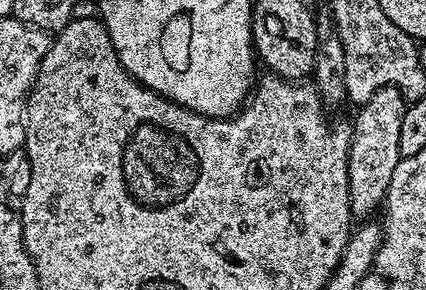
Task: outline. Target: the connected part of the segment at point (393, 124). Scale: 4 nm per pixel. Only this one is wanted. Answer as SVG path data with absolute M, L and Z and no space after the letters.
M393 85L384 87L368 99L352 117L350 154L348 155L348 191L350 192L350 216L370 219L374 211L385 202L386 192L392 183L392 171L400 156L400 123L404 123L404 111L408 102Z

